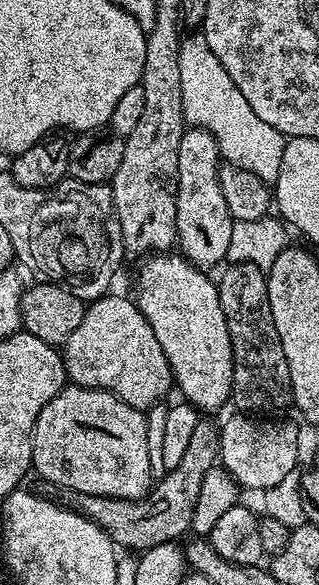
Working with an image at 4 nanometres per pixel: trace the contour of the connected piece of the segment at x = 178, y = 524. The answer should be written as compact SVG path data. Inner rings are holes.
M202 418L198 426L194 426L190 446L182 457L182 462L178 467L168 469L161 480L155 481L142 500L119 500L98 494L82 494L78 490L63 488L41 479L35 481L34 491L42 499L82 514L90 522L94 522L121 549L143 550L179 541L179 536L190 529L206 472L217 467L220 458L220 424L212 420L215 419Z

